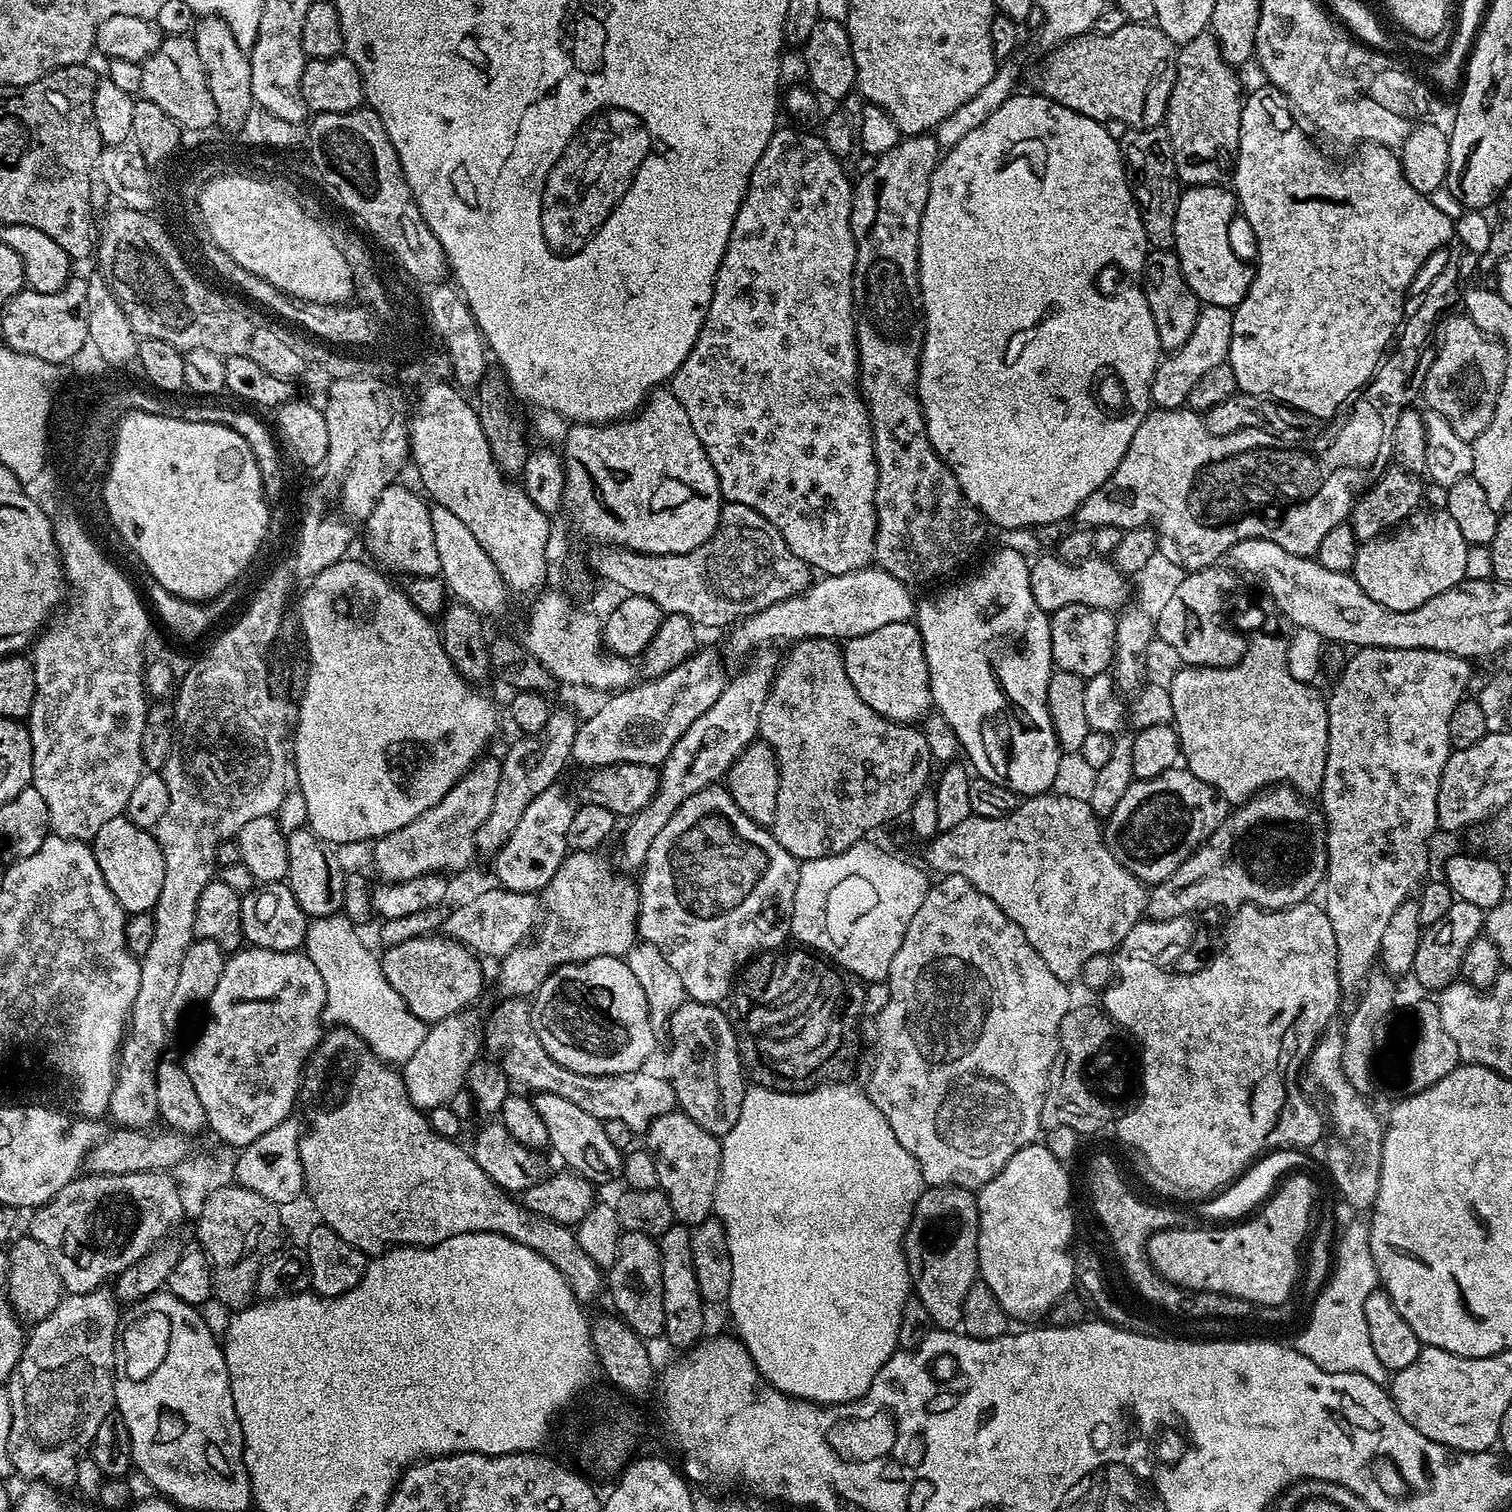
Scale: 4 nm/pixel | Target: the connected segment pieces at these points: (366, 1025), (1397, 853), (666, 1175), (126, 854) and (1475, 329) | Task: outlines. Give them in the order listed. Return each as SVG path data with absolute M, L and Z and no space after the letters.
M375 953L324 960L324 964L314 966L326 987L326 1003L320 1015L323 1025L344 1027L357 1033L380 1060L392 1066L402 1066L419 1049L429 1025L409 1010L386 981Z
M1360 648L1351 654L1353 656L1349 658L1348 665L1341 670L1332 693L1327 693L1326 696L1328 705L1326 774L1322 778L1322 786L1318 793L1318 804L1324 813L1328 830L1328 872L1324 876L1322 885L1322 893L1324 892L1322 907L1330 918L1330 926L1334 926L1334 942L1338 946L1340 991L1345 997L1352 995L1355 997L1363 989L1372 969L1377 967L1382 933L1385 932L1394 910L1398 910L1398 906L1402 906L1402 902L1409 899L1417 891L1421 881L1429 875L1427 874L1428 843L1431 842L1432 835L1437 835L1438 832L1436 827L1438 786L1442 782L1442 770L1454 751L1450 738L1450 714L1454 714L1454 706L1458 706L1461 700L1465 699L1470 675L1468 669L1470 664L1467 659L1453 653L1440 653L1438 650Z
M679 1110L655 1120L647 1130L646 1139L646 1151L654 1158L654 1167L658 1169L659 1189L666 1194L673 1217L685 1226L695 1226L709 1219L716 1206L721 1141Z
M121 814L110 818L110 822L100 827L90 847L98 862L98 870L102 870L102 878L106 878L106 886L110 886L114 898L122 905L125 913L151 912L158 902L164 877L162 850L155 835L147 828L134 826L134 822Z
M1449 315L1439 329L1444 341L1424 376L1424 400L1431 411L1442 414L1442 418L1450 422L1458 438L1471 442L1480 437L1494 418L1506 368L1506 354L1503 344L1495 336L1483 332L1471 316L1456 315Z

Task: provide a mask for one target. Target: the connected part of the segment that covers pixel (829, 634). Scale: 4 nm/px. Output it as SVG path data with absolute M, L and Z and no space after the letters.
M878 566L859 568L841 576L821 575L807 591L789 600L747 616L731 629L736 652L764 650L783 640L834 640L847 642L870 630L890 626L890 622L909 622L914 616L914 599L909 585L886 574Z

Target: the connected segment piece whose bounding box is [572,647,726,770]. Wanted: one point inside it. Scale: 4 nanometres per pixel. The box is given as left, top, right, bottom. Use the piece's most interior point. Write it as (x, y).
(639, 725)

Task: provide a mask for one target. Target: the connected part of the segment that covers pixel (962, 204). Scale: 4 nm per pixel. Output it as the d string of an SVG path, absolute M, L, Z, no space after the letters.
M1013 94L1001 108L994 110L994 114L990 114L990 118L986 118L986 122L982 122L982 126L978 126L978 130L970 130L970 134L966 134L966 138L962 138L962 142L958 142L941 155L932 175L930 194L926 202L926 210L922 214L922 226L920 227L920 306L924 321L924 347L920 349L920 369L916 379L916 393L920 399L920 405L924 407L926 430L934 450L939 454L940 460L946 462L946 466L954 474L958 486L964 492L964 497L984 515L985 521L989 525L997 524L996 528L1000 530L1006 528L1035 530L1040 524L1060 524L1067 516L1068 519L1075 517L1078 506L1082 506L1082 502L1086 502L1086 498L1090 498L1090 494L1094 494L1094 490L1098 490L1098 486L1102 486L1102 482L1106 482L1106 478L1110 478L1110 474L1114 474L1118 462L1122 462L1122 458L1130 446L1130 438L1134 438L1134 430L1138 430L1138 426L1142 426L1142 422L1153 407L1150 386L1156 365L1162 359L1162 349L1158 330L1154 326L1154 314L1150 314L1150 306L1146 302L1143 291L1139 287L1124 288L1121 292L1114 293L1113 296L1103 296L1096 289L1096 279L1099 278L1100 271L1107 264L1120 264L1120 268L1124 272L1139 273L1144 267L1144 260L1149 251L1150 245L1146 238L1146 230L1142 226L1140 208L1136 204L1135 196L1132 195L1130 176L1126 171L1124 158L1120 151L1120 141L1109 134L1101 121L1086 118L1086 114L1078 114L1058 102L1049 100L1047 96Z

